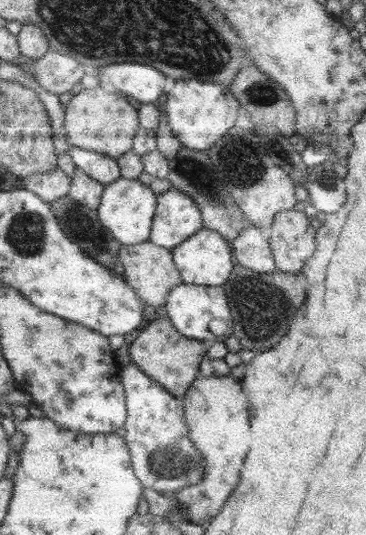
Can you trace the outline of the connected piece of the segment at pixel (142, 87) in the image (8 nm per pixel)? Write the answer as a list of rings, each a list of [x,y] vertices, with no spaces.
[[[142,63],[108,64],[96,72],[104,88],[132,96],[142,104],[158,104],[158,98],[172,86],[172,80],[160,68]]]

